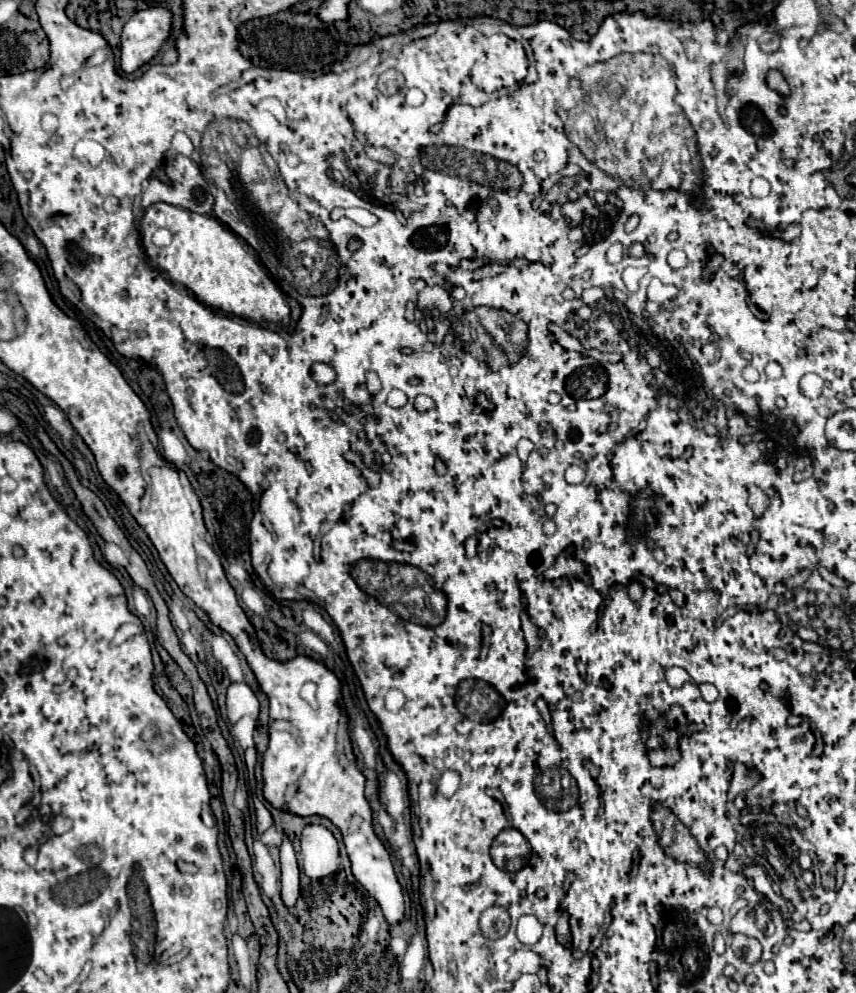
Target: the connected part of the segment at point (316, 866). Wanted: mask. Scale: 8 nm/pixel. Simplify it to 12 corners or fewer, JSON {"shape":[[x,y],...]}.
{"shape":[[326,826],[302,832],[302,866],[310,878],[338,868],[338,842]]}

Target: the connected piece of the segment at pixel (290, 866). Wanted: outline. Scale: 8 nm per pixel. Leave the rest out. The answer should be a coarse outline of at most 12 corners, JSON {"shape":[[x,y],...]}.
{"shape":[[283,836],[280,896],[294,906],[300,896],[300,870],[294,848]]}

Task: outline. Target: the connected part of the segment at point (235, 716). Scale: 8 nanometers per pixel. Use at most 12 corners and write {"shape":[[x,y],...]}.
{"shape":[[230,684],[226,708],[232,724],[258,718],[258,698],[248,684]]}

